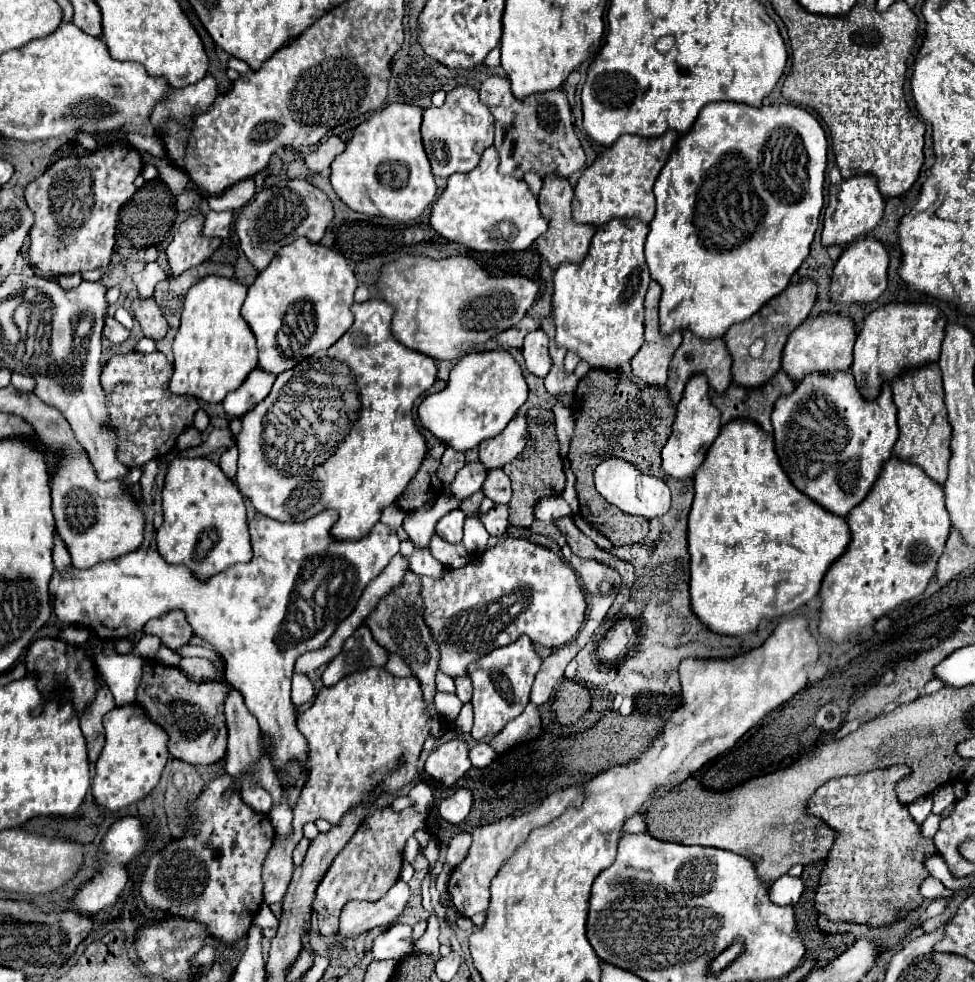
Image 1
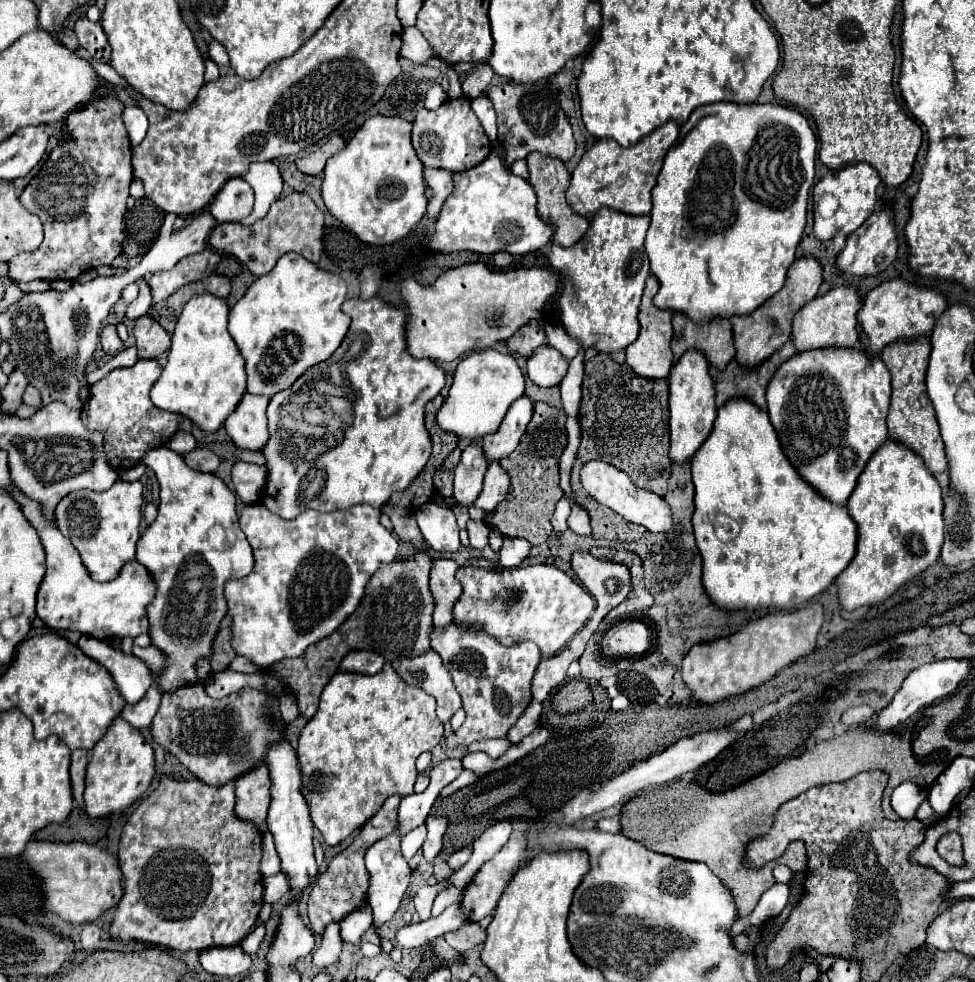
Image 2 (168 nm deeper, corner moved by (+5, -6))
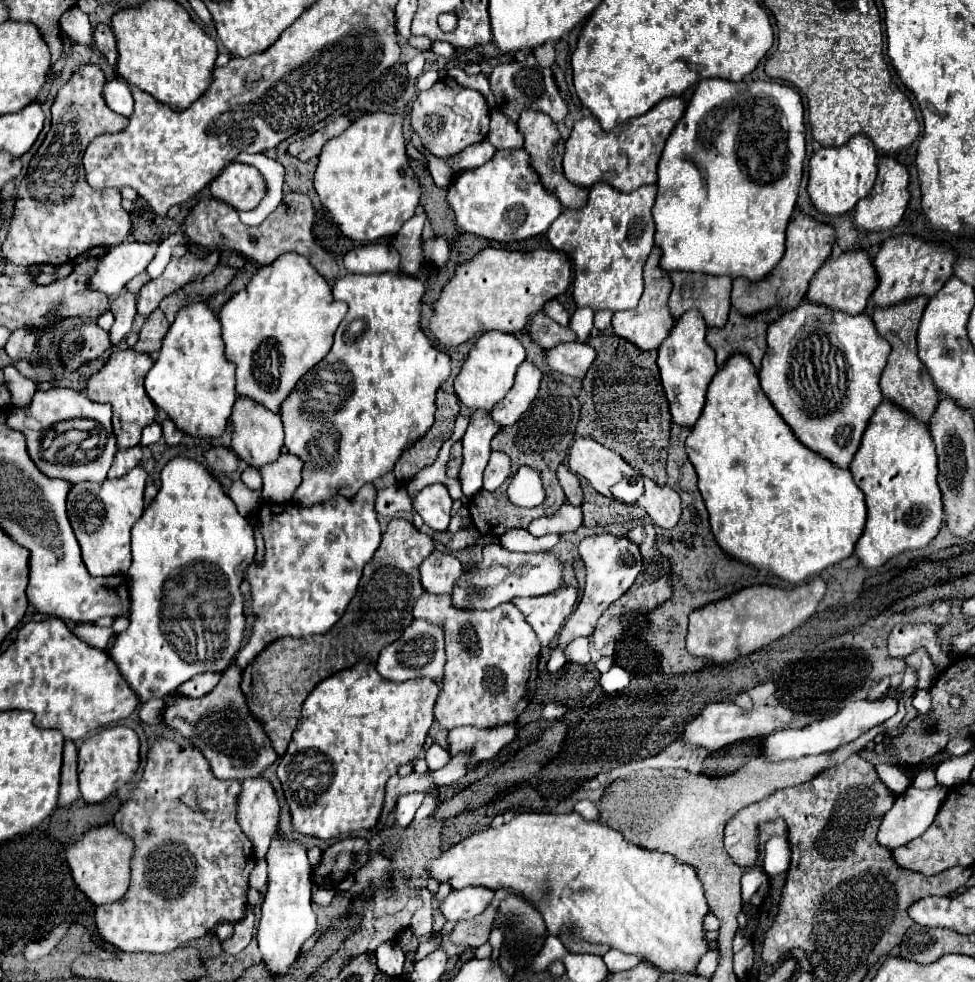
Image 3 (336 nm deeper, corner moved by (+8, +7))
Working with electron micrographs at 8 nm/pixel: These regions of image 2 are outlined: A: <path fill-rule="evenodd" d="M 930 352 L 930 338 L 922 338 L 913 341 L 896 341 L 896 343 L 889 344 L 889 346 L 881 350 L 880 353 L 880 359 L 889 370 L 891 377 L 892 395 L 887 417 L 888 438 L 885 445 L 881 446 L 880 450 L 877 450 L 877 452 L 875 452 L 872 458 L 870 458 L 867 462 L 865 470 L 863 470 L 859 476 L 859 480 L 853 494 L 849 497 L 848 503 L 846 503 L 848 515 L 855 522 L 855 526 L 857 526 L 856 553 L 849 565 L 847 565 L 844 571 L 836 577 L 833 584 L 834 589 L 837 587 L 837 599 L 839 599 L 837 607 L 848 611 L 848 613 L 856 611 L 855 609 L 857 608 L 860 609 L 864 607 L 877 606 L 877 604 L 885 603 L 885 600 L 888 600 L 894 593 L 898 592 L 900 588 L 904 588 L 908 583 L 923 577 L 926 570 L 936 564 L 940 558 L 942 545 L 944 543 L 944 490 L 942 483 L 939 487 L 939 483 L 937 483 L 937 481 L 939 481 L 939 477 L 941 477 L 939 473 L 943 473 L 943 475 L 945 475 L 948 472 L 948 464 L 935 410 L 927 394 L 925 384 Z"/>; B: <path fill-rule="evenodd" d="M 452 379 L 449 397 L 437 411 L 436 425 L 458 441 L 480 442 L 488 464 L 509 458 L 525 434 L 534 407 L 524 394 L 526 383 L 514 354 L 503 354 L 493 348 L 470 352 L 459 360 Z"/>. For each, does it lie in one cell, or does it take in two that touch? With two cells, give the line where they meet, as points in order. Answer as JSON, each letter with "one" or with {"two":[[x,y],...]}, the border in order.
{"A":{"two":[[888,438],[910,448],[922,460],[924,466],[933,475],[938,477]]},"B":{"two":[[523,393],[506,411],[498,428],[486,434],[480,441]]}}

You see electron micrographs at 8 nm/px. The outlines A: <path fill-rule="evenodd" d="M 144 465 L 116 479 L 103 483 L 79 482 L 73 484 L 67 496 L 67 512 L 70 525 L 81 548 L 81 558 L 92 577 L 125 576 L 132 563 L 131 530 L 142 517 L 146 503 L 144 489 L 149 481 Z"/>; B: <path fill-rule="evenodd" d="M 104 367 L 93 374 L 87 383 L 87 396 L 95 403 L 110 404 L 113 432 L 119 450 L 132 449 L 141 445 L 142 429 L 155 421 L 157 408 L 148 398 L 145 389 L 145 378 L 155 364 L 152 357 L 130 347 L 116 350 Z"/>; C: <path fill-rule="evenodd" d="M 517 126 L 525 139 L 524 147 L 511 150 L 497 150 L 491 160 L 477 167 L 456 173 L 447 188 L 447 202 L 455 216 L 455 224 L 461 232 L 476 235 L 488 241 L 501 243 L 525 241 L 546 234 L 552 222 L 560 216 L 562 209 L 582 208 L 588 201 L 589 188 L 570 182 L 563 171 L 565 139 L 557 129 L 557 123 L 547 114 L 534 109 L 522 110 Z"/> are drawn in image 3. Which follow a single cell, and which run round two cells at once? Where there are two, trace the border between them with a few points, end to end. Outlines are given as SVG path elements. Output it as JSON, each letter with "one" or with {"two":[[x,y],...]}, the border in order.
{"A":"one","B":"one","C":{"two":[[522,147],[526,150],[530,165],[538,175],[541,183],[557,198],[563,208]]}}

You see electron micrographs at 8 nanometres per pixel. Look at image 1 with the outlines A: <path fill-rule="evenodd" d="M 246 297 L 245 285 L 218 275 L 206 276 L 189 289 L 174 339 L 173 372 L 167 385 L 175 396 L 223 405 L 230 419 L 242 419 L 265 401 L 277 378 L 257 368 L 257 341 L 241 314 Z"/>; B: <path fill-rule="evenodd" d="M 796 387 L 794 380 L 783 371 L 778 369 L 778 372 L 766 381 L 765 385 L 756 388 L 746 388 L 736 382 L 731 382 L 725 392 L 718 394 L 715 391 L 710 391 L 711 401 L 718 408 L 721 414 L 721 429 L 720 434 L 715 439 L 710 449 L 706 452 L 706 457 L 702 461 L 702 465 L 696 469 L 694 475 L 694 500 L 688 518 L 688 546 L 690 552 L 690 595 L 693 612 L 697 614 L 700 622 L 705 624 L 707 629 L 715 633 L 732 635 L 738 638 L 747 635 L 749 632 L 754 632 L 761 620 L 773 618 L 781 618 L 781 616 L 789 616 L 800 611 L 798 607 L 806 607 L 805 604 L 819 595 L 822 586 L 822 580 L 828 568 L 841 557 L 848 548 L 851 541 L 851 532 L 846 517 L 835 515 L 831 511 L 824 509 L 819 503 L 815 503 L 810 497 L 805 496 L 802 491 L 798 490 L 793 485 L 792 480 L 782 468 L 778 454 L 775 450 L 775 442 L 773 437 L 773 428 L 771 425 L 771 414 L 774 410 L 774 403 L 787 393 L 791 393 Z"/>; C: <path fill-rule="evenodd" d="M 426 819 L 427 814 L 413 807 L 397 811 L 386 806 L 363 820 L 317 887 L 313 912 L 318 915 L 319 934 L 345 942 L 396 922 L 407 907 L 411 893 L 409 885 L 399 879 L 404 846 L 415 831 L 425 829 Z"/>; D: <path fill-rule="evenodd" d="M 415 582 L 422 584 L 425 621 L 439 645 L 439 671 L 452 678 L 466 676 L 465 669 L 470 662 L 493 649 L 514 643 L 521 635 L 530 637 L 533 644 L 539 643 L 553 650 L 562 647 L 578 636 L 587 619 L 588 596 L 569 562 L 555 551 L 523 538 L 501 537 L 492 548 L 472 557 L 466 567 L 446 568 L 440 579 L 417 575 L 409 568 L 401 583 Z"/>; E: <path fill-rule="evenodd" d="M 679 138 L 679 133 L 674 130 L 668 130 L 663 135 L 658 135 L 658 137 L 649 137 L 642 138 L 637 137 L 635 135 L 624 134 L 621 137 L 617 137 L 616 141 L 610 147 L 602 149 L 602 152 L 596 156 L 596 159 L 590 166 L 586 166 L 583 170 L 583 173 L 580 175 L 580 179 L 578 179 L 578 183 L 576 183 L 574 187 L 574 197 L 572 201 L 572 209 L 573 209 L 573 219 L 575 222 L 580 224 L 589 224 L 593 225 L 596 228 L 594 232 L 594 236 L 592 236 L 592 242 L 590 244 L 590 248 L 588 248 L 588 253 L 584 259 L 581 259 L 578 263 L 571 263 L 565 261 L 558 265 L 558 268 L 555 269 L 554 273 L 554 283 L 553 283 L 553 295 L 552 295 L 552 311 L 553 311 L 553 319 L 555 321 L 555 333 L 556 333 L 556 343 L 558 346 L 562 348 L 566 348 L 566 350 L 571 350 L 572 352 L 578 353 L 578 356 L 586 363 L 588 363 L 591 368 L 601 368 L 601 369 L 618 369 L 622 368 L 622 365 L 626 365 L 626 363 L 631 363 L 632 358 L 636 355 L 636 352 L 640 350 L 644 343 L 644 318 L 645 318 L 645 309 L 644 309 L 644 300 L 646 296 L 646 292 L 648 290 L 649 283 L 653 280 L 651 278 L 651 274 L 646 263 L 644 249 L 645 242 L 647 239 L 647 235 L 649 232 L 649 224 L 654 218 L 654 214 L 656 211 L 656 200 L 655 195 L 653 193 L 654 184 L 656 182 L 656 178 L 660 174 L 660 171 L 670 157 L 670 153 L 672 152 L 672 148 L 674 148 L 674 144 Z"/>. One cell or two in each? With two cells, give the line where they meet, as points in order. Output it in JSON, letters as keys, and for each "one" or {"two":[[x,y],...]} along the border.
{"A":{"two":[[256,368],[245,377],[237,388],[223,399],[221,404]]},"B":{"two":[[721,426],[728,420],[741,417],[754,420],[768,432],[772,432]]},"C":{"two":[[399,879],[380,899],[372,901],[352,899],[341,910],[335,937]]},"D":"one","E":{"two":[[648,224],[639,218],[615,217],[603,222],[596,228]]}}

